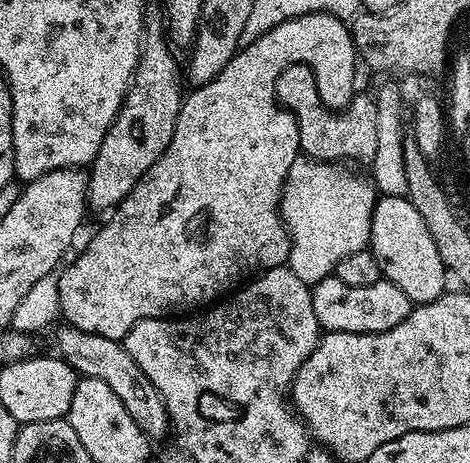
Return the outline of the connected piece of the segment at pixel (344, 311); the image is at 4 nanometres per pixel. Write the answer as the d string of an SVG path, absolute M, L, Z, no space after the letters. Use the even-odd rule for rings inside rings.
M327 277L313 284L310 296L316 321L323 332L380 333L400 325L412 310L410 298L396 285L385 281L376 285L344 285L344 281Z

